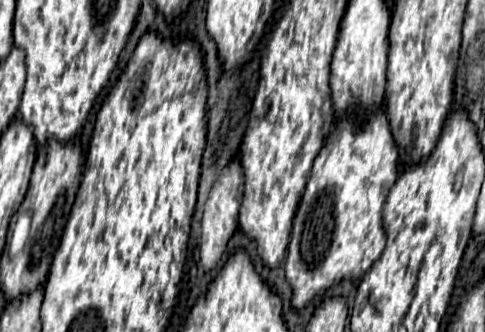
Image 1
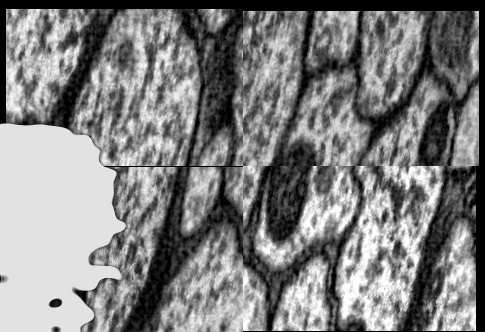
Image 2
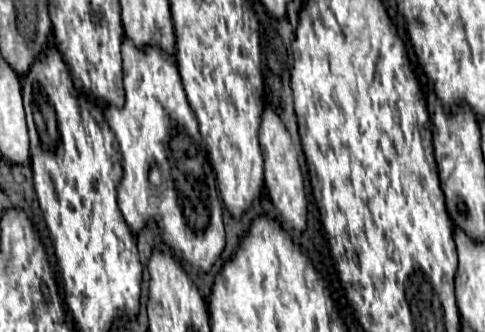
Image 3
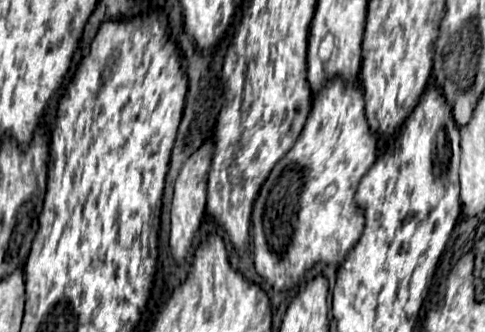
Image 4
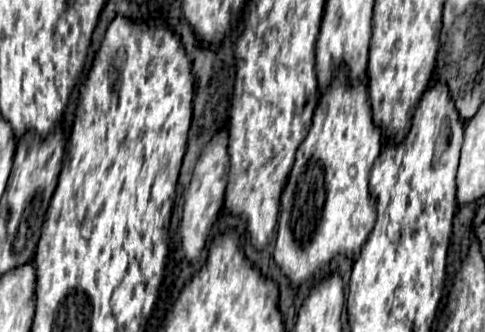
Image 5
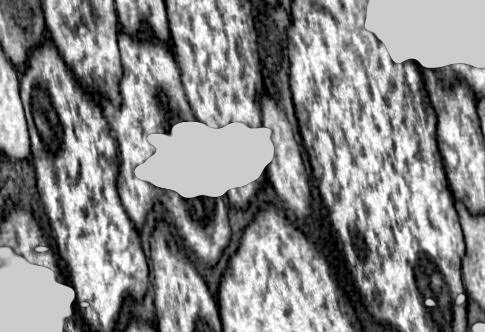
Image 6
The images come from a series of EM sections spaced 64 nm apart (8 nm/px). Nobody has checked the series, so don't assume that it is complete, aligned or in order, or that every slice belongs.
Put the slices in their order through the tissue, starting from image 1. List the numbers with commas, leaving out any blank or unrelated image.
1, 5, 4, 2, 3, 6

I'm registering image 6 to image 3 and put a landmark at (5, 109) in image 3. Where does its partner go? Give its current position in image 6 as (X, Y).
(2, 117)

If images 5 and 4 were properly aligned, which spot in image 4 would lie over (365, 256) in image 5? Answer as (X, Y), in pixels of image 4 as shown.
(351, 273)

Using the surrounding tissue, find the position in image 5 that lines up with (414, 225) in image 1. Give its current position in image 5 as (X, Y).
(402, 209)

